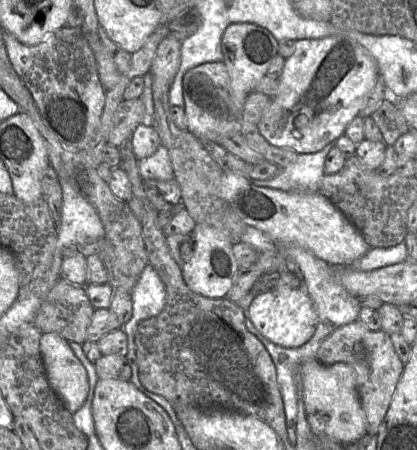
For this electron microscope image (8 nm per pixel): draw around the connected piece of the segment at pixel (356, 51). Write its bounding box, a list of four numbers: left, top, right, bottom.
[260,35,378,154]

